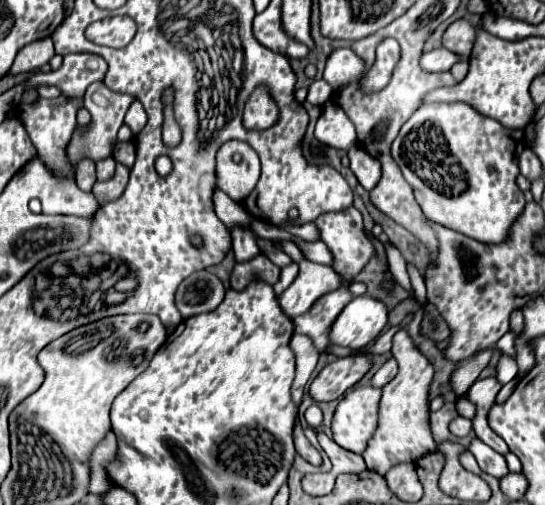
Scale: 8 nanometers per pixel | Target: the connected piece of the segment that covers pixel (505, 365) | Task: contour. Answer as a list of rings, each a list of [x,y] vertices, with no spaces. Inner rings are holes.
[[[503,354],[501,356],[501,362],[499,362],[499,368],[497,368],[497,380],[501,384],[507,384],[507,382],[511,382],[517,376],[517,370],[519,370],[517,368],[517,362]]]

